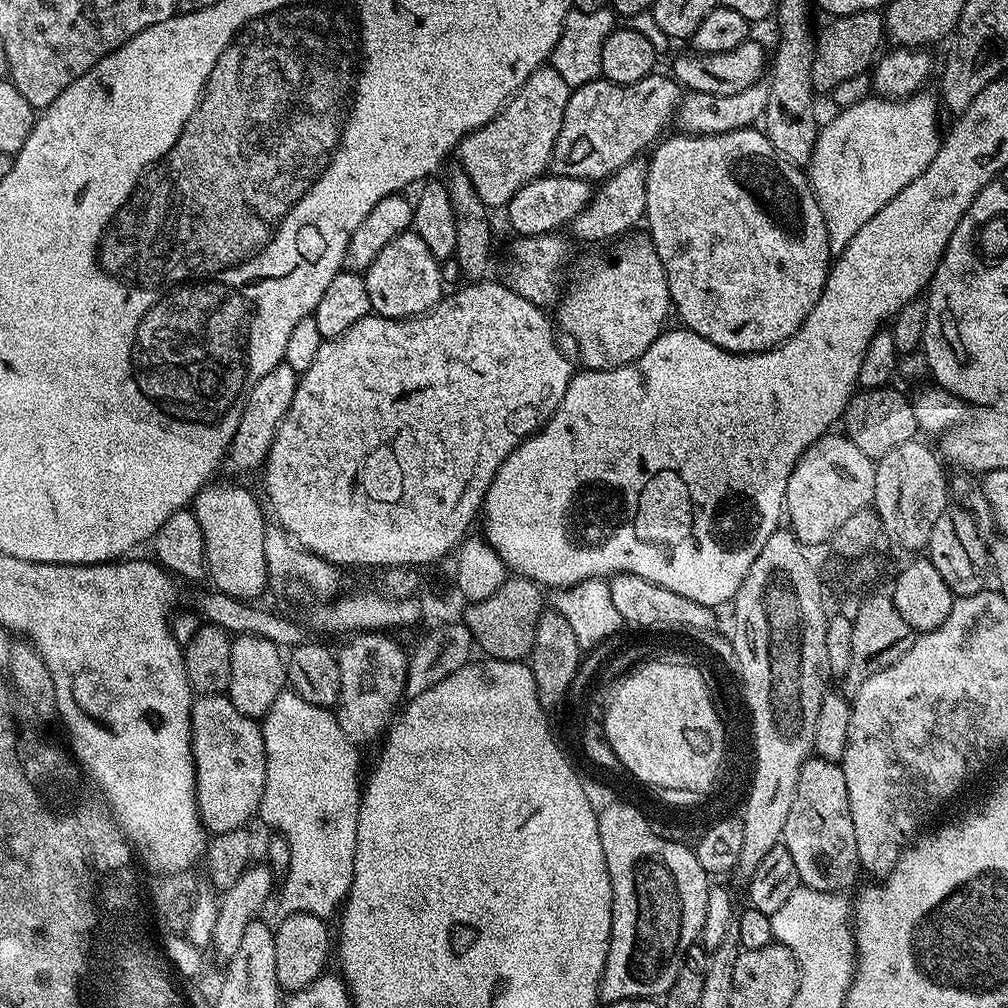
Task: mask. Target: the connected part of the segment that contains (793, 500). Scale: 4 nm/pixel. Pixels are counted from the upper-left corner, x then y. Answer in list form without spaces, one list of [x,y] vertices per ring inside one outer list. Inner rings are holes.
[[[832,435],[819,436],[805,450],[794,466],[794,474],[790,474],[790,482],[786,482],[786,520],[790,530],[805,546],[827,545],[838,526],[842,526],[850,514],[858,514],[858,510],[872,504],[876,481],[873,457],[862,454],[862,450],[858,450],[858,446],[854,446],[847,436]]]

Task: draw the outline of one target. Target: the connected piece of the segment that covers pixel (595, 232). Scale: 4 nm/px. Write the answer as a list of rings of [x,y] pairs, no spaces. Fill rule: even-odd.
[[[643,159],[631,160],[626,166],[622,166],[613,176],[607,177],[593,191],[592,200],[572,219],[570,232],[573,237],[586,240],[590,244],[596,244],[599,240],[615,241],[624,238],[633,231],[636,223],[645,219],[646,210],[646,178],[648,166]],[[632,228],[632,229],[631,229]]]

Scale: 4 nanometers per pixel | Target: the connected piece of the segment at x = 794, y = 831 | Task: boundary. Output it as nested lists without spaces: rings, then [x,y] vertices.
[[[813,754],[802,766],[782,845],[790,850],[790,858],[798,866],[801,885],[810,890],[844,894],[855,882],[856,875],[861,875],[858,842],[854,842],[854,822],[846,798],[846,774],[837,761]]]

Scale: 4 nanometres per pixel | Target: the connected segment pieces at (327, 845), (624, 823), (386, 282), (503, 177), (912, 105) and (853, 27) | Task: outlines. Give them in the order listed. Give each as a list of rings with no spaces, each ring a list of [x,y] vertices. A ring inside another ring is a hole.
[[[285,690],[274,698],[268,713],[262,717],[260,733],[266,746],[266,786],[262,790],[262,802],[260,803],[259,819],[264,819],[273,829],[273,833],[284,836],[290,848],[290,862],[288,872],[282,876],[284,889],[279,889],[278,896],[284,899],[285,909],[288,912],[301,912],[302,914],[314,914],[331,918],[337,915],[338,909],[343,905],[348,891],[352,888],[354,878],[354,854],[356,853],[356,835],[358,834],[358,814],[360,813],[360,798],[362,795],[362,776],[360,780],[360,752],[361,749],[353,744],[352,740],[342,730],[342,726],[336,720],[335,715],[329,709],[322,706],[314,706],[314,702],[306,702],[299,694],[291,690]]]
[[[631,802],[621,803],[608,804],[598,812],[598,838],[602,838],[602,854],[606,854],[612,887],[610,950],[600,979],[600,999],[604,1002],[660,998],[674,986],[688,947],[701,939],[710,889],[709,873],[702,870],[691,847],[660,836],[640,808]]]
[[[415,230],[398,234],[386,246],[382,254],[363,273],[366,290],[370,294],[370,306],[377,316],[391,320],[406,320],[409,316],[420,316],[439,302],[446,292],[446,285],[440,277],[441,261],[430,254],[426,242],[418,238]]]
[[[551,66],[539,68],[493,120],[465,136],[458,149],[464,163],[462,171],[474,182],[478,198],[488,209],[503,209],[526,182],[549,171],[569,95],[570,89],[557,70]]]
[[[921,90],[905,100],[869,98],[858,106],[839,109],[836,117],[821,127],[806,175],[826,218],[829,253],[840,253],[894,194],[902,194],[934,162],[942,139],[936,115],[942,108],[932,96]]]
[[[879,11],[859,12],[858,14],[846,14],[835,17],[824,29],[819,29],[816,36],[816,53],[814,54],[814,66],[812,67],[812,87],[820,94],[831,94],[846,78],[854,78],[854,74],[868,72],[875,65],[881,55],[880,43],[885,43],[884,18]]]

